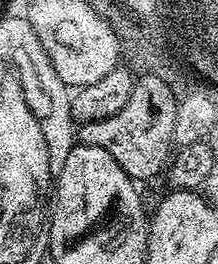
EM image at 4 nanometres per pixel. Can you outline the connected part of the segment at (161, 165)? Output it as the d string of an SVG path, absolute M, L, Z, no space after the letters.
M143 75L137 79L134 94L118 114L110 118L95 120L89 124L80 124L78 128L79 143L90 146L102 146L131 180L143 182L152 180L163 173L170 163L168 138L172 131L172 97L160 80L147 79Z

